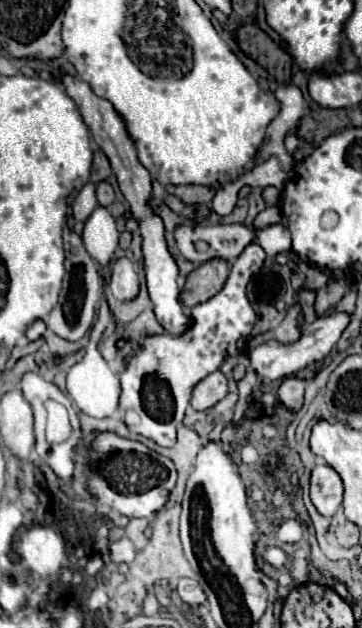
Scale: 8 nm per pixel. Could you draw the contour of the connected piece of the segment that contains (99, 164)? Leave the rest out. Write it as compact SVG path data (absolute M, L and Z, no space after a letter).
M97 150L97 152L93 154L91 182L93 182L93 184L97 184L97 182L101 182L101 180L107 180L109 176L111 176L111 166L109 166L109 160L107 160L107 156L105 156L101 150Z

